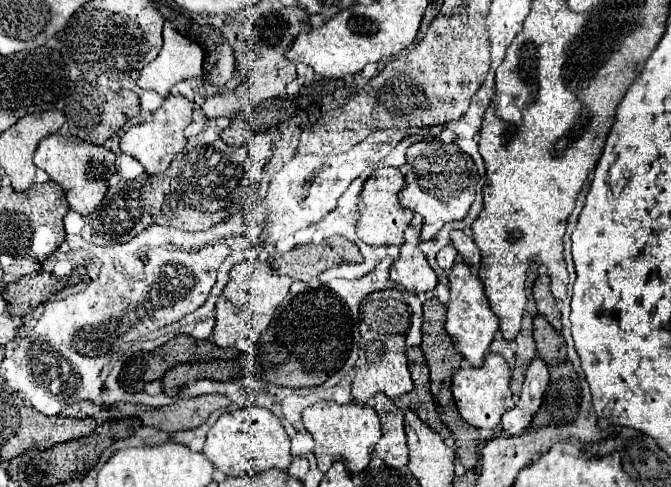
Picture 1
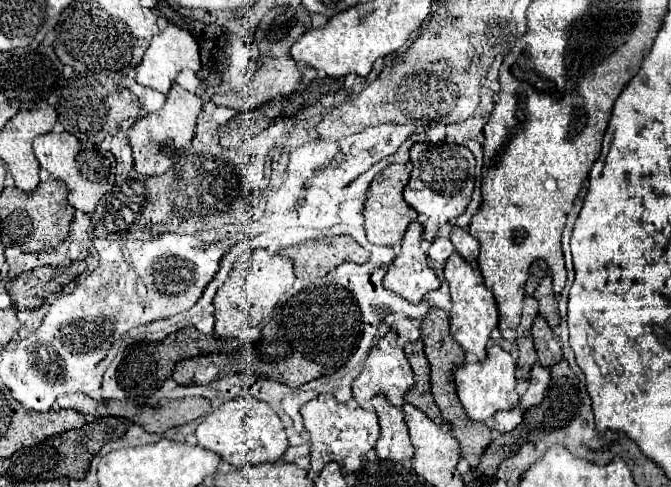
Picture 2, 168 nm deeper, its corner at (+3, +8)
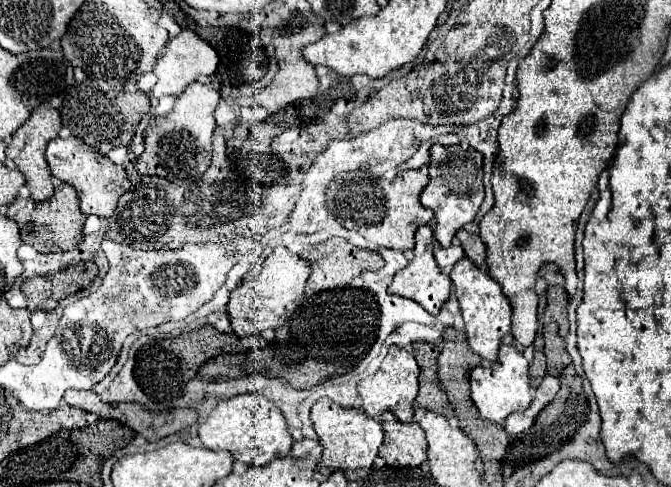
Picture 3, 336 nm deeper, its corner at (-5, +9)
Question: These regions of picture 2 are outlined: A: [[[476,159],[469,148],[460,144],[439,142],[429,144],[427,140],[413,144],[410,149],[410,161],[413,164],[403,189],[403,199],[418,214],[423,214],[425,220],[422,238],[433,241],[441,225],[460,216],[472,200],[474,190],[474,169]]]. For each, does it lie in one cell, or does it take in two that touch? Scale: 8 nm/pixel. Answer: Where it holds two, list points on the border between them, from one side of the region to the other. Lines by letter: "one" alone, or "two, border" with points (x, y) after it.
A: one

